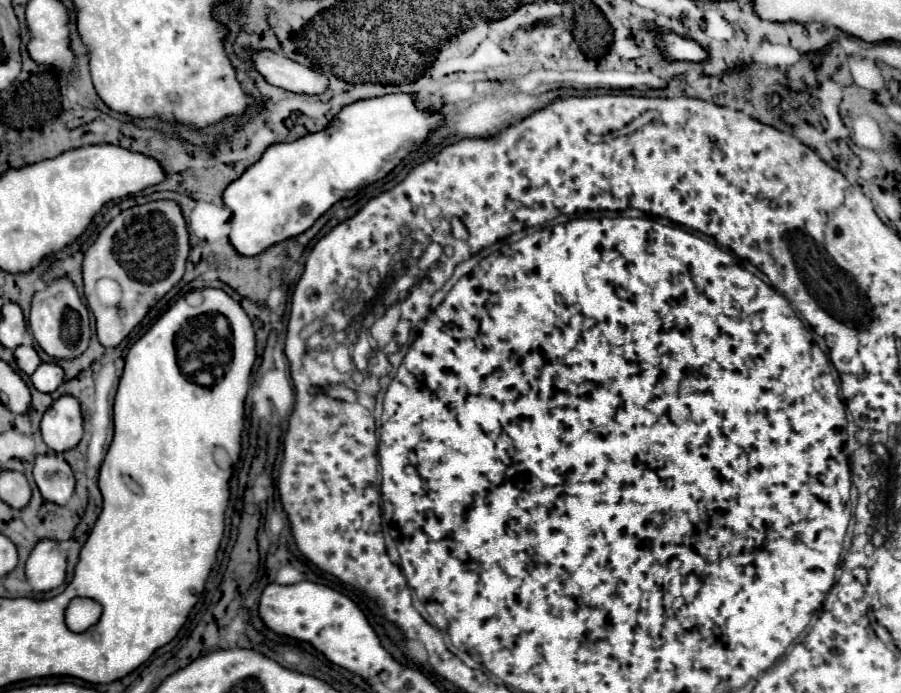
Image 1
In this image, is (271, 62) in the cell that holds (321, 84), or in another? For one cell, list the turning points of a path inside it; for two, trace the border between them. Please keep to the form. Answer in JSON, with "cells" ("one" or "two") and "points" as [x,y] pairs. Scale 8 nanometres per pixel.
{"cells":"one","points":[[296,75]]}

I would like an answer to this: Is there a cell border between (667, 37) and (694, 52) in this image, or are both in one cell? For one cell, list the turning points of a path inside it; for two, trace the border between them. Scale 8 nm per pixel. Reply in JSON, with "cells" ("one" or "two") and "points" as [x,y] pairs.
{"cells":"one","points":[[680,45]]}

